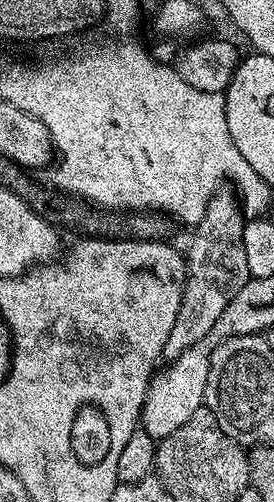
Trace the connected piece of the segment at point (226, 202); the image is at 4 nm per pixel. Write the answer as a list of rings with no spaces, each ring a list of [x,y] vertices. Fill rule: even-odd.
[[[217,191],[208,201],[206,214],[194,225],[193,232],[196,233],[192,236],[192,245],[186,251],[184,293],[174,318],[174,326],[166,338],[163,355],[165,361],[177,360],[183,351],[194,346],[194,342],[206,338],[214,322],[218,322],[222,310],[230,306],[234,294],[238,294],[238,290],[242,290],[242,286],[246,286],[250,279],[248,255],[244,249],[246,220],[240,217],[236,206],[237,197],[231,191],[228,192]]]

